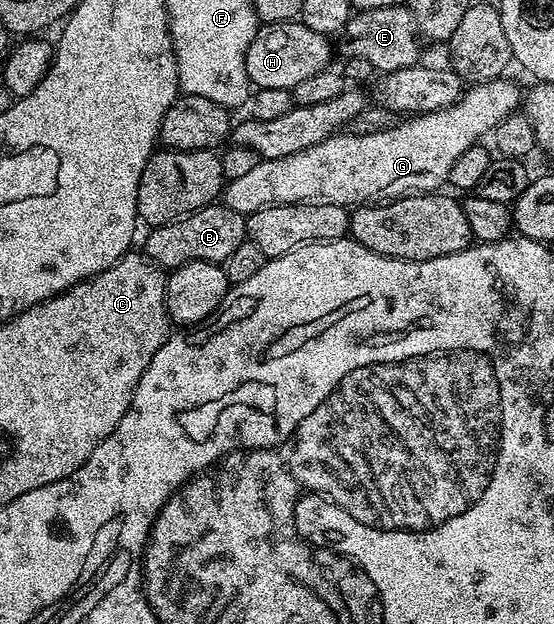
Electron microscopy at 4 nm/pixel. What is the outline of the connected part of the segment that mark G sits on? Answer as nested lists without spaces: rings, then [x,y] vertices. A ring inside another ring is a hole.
[[[502,76],[470,85],[449,107],[406,117],[389,130],[370,135],[338,132],[291,156],[263,158],[240,180],[225,183],[223,205],[248,216],[259,212],[259,208],[292,202],[322,202],[356,208],[403,198],[406,194],[440,191],[448,183],[455,160],[459,160],[467,148],[478,145],[484,134],[486,137],[522,105],[522,87],[507,79]]]

